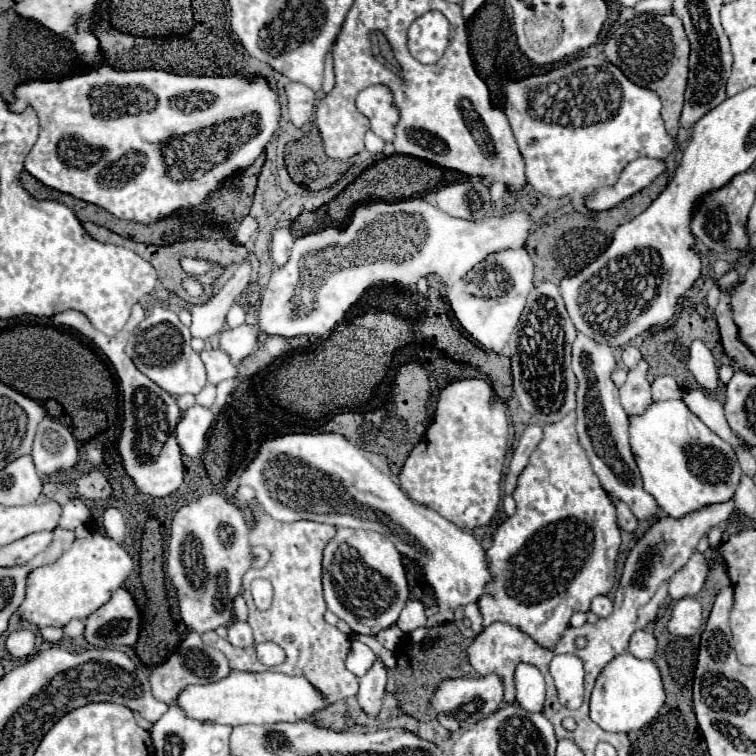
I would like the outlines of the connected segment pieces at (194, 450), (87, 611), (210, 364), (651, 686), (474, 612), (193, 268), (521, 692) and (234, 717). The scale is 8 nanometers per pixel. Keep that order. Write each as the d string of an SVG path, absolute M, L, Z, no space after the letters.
M193 405L183 413L181 421L177 423L175 436L181 451L187 457L195 459L203 455L207 447L207 431L211 423L213 423L213 413L201 405Z
M105 533L77 539L55 563L29 573L27 591L17 613L37 627L65 627L71 619L87 619L123 585L133 569L131 555Z
M205 349L201 351L201 359L207 367L207 379L213 385L237 375L237 365L233 365L229 355L225 355L221 349Z
M621 653L599 673L589 701L589 715L605 731L631 733L651 723L663 703L665 691L657 665L651 659L637 659L629 653Z
M469 603L469 605L465 605L465 617L471 621L471 629L475 631L475 633L479 633L481 629L483 629L483 625L481 625L481 613L479 613L479 607L477 607L477 603Z
M183 259L181 265L191 275L201 275L201 273L205 273L209 269L209 263L207 261L199 261L199 259Z
M519 665L515 671L517 703L527 711L541 711L545 701L545 681L537 667Z
M231 671L225 679L219 679L217 683L205 683L205 685L189 685L181 695L177 695L175 703L197 721L211 721L221 725L245 725L245 723L279 723L279 721L301 721L307 715L325 709L323 697L315 691L315 687L303 679L303 677L291 677L277 671L265 671L265 673L243 673L243 671Z

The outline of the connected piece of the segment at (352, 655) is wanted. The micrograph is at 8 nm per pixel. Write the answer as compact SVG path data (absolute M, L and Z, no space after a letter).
M351 639L351 647L349 647L349 653L347 653L347 669L351 673L355 673L357 677L363 677L369 667L373 665L375 661L375 653L371 651L371 647L367 647L365 643L357 641L357 639Z

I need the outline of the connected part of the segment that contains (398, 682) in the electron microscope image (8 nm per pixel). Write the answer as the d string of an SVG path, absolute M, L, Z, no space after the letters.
M443 623L435 629L431 629L429 637L435 639L433 647L429 647L429 649L421 649L421 645L411 643L409 639L405 639L399 645L397 667L389 669L389 681L387 681L387 691L397 695L401 709L417 721L431 721L435 717L433 707L429 707L429 705L431 705L431 695L441 685L441 681L457 679L457 677L477 677L477 673L473 671L473 667L467 659L467 647L473 639L467 639L457 629L455 623Z

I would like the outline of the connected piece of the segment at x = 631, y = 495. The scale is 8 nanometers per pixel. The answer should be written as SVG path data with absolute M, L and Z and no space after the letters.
M577 333L573 343L573 371L579 381L577 389L577 433L579 441L593 465L601 485L613 497L625 501L639 521L647 521L659 513L657 501L643 489L641 473L629 447L629 415L619 403L619 391L609 379L615 371L615 353L607 345L597 345L589 337Z

